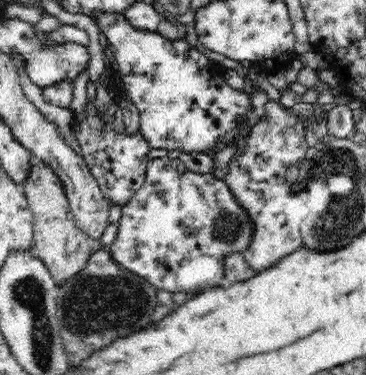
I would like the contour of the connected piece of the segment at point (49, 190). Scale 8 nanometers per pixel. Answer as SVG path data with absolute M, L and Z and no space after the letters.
M32 160L31 173L23 185L26 201L34 223L34 245L31 252L49 270L51 278L57 287L65 286L88 265L89 257L101 250L98 241L84 234L75 222L75 217L69 210L64 187L56 173L42 161Z

